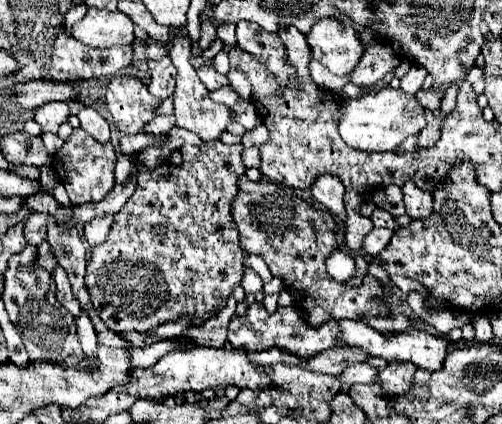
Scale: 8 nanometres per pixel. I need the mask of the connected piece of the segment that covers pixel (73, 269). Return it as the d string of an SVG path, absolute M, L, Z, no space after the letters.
M51 223L47 227L47 241L51 243L51 249L57 257L57 263L69 273L71 287L75 291L75 297L83 307L91 307L91 297L87 293L85 281L85 245L77 235L75 227L67 227L61 223Z

